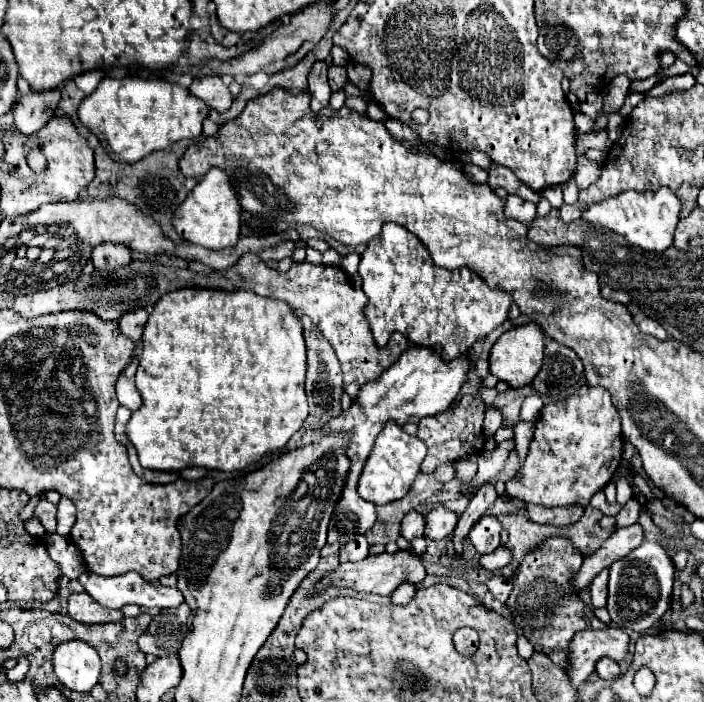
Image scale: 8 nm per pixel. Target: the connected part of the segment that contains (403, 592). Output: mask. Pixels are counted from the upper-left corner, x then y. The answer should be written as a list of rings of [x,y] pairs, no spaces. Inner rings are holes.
[[[400,584],[400,588],[396,588],[396,592],[392,592],[392,602],[394,604],[400,604],[400,606],[406,606],[416,594],[416,586],[414,584]]]

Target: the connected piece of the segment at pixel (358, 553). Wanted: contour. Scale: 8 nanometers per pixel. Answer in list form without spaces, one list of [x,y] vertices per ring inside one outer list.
[[[356,536],[352,538],[350,542],[346,542],[342,548],[340,548],[340,562],[358,562],[358,560],[364,560],[368,556],[368,540],[366,536]]]

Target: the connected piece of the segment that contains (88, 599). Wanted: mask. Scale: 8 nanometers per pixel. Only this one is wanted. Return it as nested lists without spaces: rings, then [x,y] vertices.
[[[80,592],[72,594],[68,598],[68,614],[84,624],[106,624],[106,622],[118,622],[124,618],[122,610],[110,610],[98,604],[90,594]]]

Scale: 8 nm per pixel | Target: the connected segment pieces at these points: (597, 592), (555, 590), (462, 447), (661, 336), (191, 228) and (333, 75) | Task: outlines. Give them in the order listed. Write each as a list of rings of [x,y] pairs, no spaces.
[[[608,568],[602,570],[590,584],[590,598],[594,608],[606,606],[606,594],[608,594]]]
[[[548,538],[540,544],[538,550],[526,554],[516,574],[512,576],[514,590],[506,600],[506,608],[512,614],[512,620],[518,628],[522,628],[524,636],[532,642],[534,650],[544,652],[552,658],[552,662],[560,668],[566,668],[566,652],[572,636],[584,628],[606,628],[594,612],[584,606],[584,602],[572,594],[570,578],[580,570],[584,556],[578,548],[572,546],[566,538]]]
[[[464,396],[458,400],[454,406],[450,406],[446,412],[440,412],[436,416],[428,416],[418,422],[418,438],[426,444],[428,454],[422,462],[422,472],[434,472],[440,464],[448,462],[458,462],[466,454],[480,452],[484,444],[484,434],[482,434],[482,420],[484,420],[486,404],[478,398]]]
[[[644,318],[644,320],[638,324],[638,328],[640,328],[640,332],[644,332],[644,334],[648,334],[648,336],[656,336],[658,340],[666,340],[666,338],[668,338],[668,336],[666,336],[666,330],[662,328],[662,324],[656,322],[656,320],[652,320],[652,318]]]
[[[210,168],[198,186],[188,194],[184,204],[174,212],[174,228],[178,234],[192,244],[200,244],[210,250],[222,250],[236,246],[240,238],[240,200],[230,182],[230,176],[222,168]]]
[[[330,66],[330,70],[328,70],[328,80],[330,80],[330,88],[332,88],[332,92],[342,90],[344,84],[348,82],[346,66]]]

